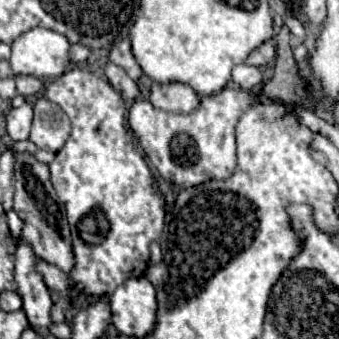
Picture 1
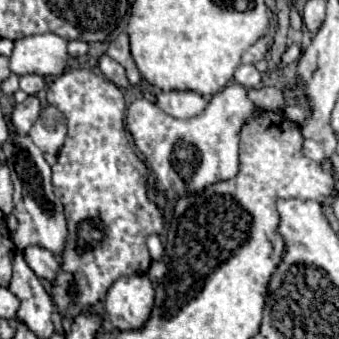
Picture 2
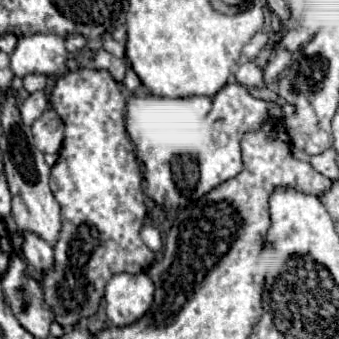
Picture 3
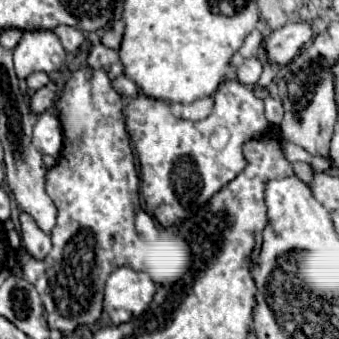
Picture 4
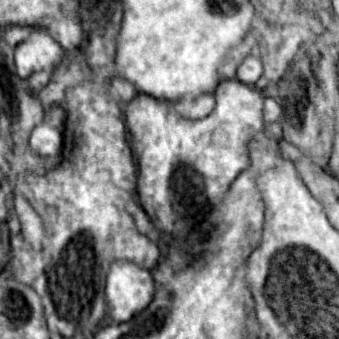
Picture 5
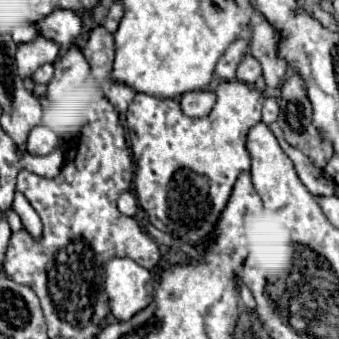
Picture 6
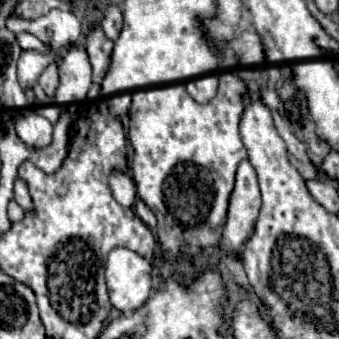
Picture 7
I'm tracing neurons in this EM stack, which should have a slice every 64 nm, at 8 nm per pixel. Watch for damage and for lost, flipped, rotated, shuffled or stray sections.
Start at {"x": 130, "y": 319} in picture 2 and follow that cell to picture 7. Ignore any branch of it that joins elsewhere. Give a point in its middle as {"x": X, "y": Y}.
{"x": 129, "y": 279}

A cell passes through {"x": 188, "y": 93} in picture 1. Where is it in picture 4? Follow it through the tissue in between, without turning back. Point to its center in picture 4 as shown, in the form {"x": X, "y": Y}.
{"x": 202, "y": 108}

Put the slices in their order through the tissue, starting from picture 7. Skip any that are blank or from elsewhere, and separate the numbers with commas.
7, 6, 5, 4, 3, 2, 1

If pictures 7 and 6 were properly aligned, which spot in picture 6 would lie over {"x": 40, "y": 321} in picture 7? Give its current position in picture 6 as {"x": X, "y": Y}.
{"x": 40, "y": 326}

